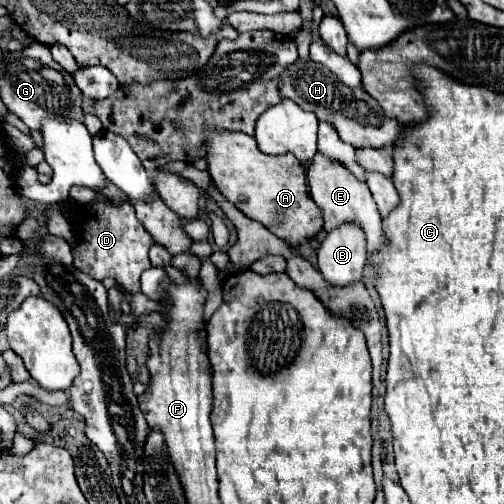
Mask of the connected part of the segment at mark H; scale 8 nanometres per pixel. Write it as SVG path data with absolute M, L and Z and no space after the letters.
M299 58L291 66L287 66L279 76L279 94L283 94L283 98L293 100L303 110L317 114L321 122L331 124L339 132L339 138L343 142L355 148L393 146L401 134L401 124L397 120L387 118L381 106L361 86L359 88L345 86L335 78L335 74L331 74L331 70L313 60Z

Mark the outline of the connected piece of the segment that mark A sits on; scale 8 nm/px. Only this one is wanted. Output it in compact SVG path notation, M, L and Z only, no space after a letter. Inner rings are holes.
M207 130L207 164L209 164L209 174L213 176L213 182L219 188L219 192L231 204L235 204L247 218L261 222L267 230L271 230L277 238L281 238L289 246L301 246L303 242L315 238L323 230L323 224L325 224L323 214L307 192L305 168L293 154L267 156L257 148L253 136L247 136L247 134L215 134L215 132Z

